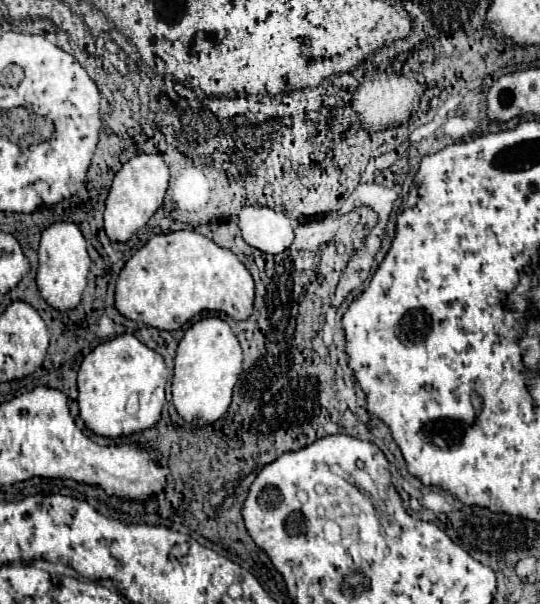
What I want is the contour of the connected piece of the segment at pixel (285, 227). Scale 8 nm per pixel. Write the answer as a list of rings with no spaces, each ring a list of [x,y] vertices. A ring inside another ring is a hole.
[[[242,207],[238,213],[238,227],[248,245],[270,255],[286,251],[294,241],[290,219],[270,207]]]

